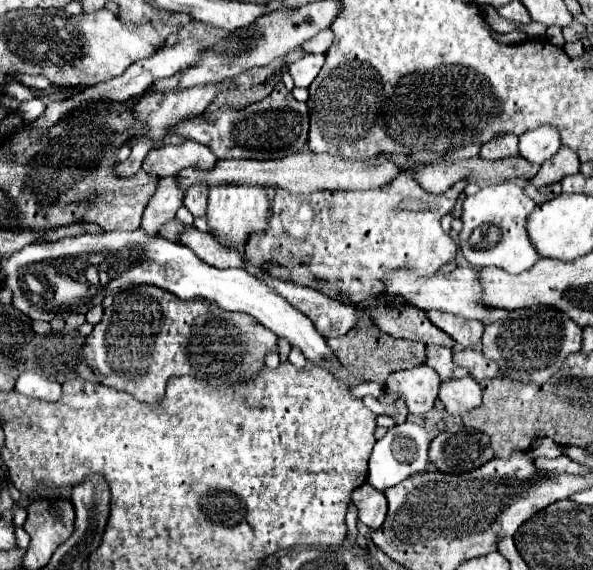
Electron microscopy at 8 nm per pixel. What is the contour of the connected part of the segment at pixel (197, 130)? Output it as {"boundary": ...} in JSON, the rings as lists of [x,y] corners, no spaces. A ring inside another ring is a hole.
{"boundary":[[[277,82],[265,100],[243,110],[221,108],[213,114],[191,118],[177,124],[175,134],[183,134],[199,144],[205,144],[217,158],[285,158],[287,154],[295,154],[305,148],[309,134],[309,110],[305,102],[297,102],[293,98],[283,82]]]}

